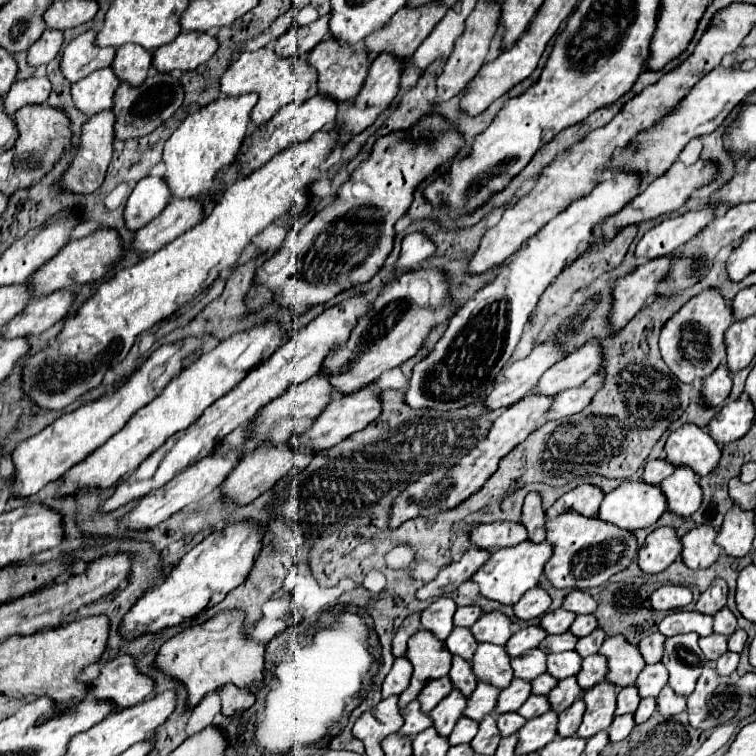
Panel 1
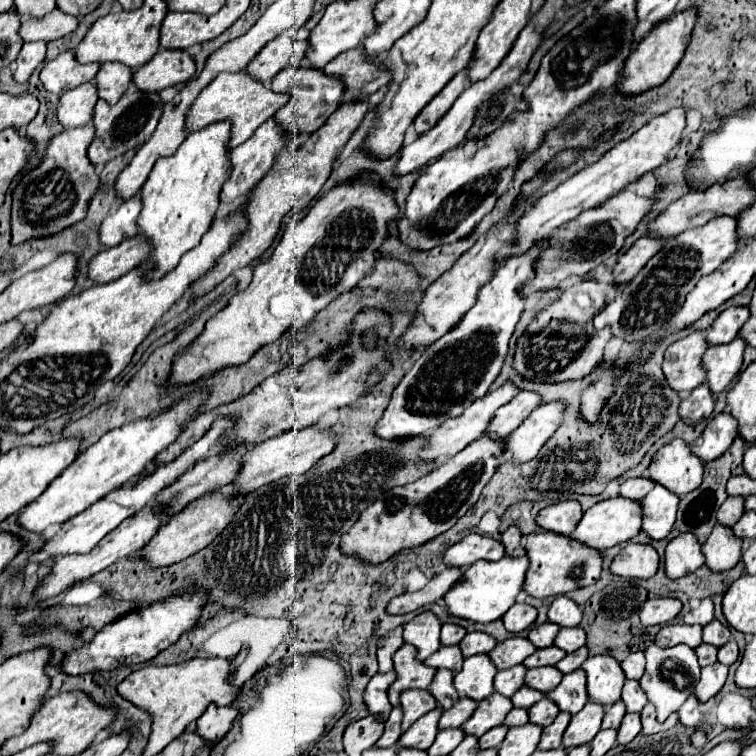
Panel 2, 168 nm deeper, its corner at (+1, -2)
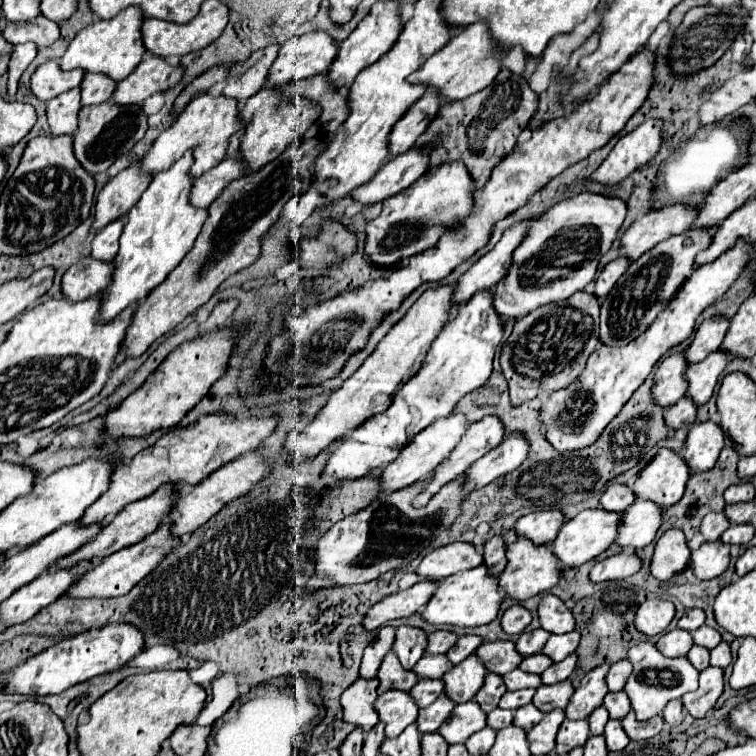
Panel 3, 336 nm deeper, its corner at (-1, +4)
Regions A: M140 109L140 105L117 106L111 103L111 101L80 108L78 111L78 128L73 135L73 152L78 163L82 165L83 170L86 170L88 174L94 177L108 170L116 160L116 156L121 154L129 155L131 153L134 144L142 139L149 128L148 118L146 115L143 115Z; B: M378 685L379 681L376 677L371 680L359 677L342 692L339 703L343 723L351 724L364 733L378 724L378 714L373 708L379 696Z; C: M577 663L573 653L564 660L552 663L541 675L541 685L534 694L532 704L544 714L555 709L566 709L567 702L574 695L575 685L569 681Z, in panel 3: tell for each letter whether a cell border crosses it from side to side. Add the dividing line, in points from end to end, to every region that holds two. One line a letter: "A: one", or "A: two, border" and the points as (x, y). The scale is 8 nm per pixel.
A: one
B: one
C: two, border (568, 679), (554, 683), (541, 685)

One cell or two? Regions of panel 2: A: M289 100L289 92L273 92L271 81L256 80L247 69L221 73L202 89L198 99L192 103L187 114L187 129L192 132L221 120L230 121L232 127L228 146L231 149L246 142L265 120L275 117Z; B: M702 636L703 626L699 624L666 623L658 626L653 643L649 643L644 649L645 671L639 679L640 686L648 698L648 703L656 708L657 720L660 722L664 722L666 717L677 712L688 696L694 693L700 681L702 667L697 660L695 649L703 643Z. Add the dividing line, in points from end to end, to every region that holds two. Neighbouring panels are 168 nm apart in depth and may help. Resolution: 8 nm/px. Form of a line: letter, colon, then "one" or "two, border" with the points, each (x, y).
A: one
B: two, border (653, 643), (661, 647), (683, 643), (695, 648)

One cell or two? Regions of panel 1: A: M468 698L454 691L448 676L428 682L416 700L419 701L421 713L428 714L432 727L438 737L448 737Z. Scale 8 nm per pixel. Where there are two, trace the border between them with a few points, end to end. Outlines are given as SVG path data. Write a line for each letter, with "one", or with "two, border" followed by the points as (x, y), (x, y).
A: two, border (453, 691), (441, 699), (427, 713)

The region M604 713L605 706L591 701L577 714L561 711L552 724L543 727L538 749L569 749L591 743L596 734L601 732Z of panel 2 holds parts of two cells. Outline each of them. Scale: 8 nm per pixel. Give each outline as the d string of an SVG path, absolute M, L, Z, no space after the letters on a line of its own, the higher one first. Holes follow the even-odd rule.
M588 701L584 708L577 714L573 714L572 719L569 720L561 747L569 749L591 743L596 734L601 732L604 713L605 706Z
M561 711L552 724L543 727L540 743L538 743L538 749L552 750L553 748L561 747L564 731L568 728L568 723L569 720L572 719L572 716L573 714Z

